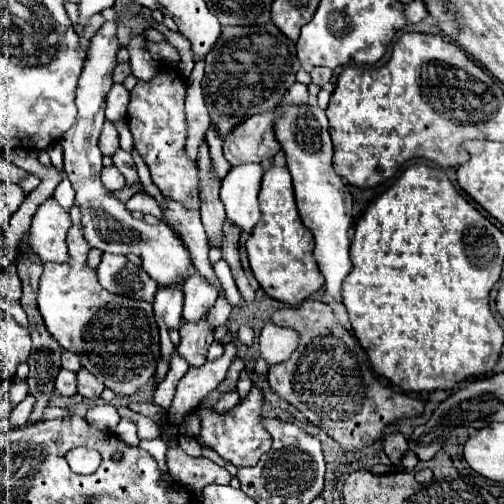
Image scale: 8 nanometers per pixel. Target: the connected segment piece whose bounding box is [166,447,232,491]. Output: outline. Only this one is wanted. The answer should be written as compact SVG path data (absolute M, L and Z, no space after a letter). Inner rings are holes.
M180 447L168 449L166 461L168 461L170 477L194 491L200 491L210 483L228 485L232 479L232 475L224 467L216 465L206 457L190 457Z

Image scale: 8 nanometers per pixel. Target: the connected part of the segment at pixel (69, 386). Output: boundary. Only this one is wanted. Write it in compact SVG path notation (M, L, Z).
M62 369L56 377L54 387L56 387L56 393L60 393L60 395L66 395L66 397L74 395L76 393L76 373Z

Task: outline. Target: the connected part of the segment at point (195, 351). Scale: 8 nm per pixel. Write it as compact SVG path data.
M202 319L200 323L184 323L178 331L180 331L180 345L176 347L176 351L180 353L180 357L184 357L190 367L204 365L208 347L214 341L214 331L206 323L206 319Z

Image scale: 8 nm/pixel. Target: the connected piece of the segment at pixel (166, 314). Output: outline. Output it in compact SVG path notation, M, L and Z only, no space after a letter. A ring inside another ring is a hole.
M160 287L154 299L154 315L162 319L168 329L178 329L182 319L182 287Z

